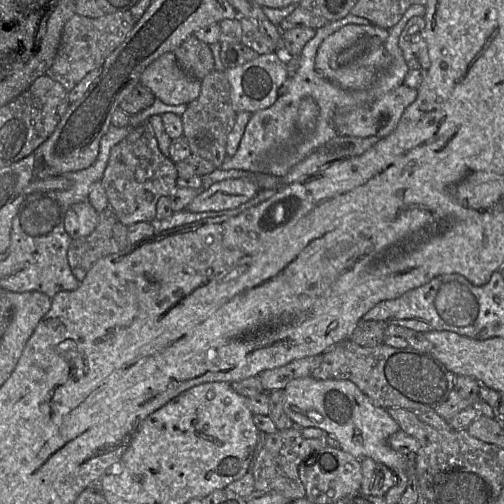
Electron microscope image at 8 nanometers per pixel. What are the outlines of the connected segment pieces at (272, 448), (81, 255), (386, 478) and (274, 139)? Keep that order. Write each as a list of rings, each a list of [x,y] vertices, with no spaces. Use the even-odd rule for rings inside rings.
[[[299,427],[277,429],[264,435],[264,444],[252,466],[255,490],[275,490],[291,501],[305,497],[305,487],[299,477],[299,466],[314,450],[322,447],[327,447],[325,437],[307,439],[301,434]]]
[[[108,207],[99,213],[98,224],[91,234],[71,240],[68,261],[78,281],[83,281],[97,260],[125,249],[113,236],[113,227],[117,222],[114,212]]]
[[[365,457],[359,460],[362,470],[359,491],[366,495],[384,496],[394,483],[394,472],[371,458]]]
[[[411,5],[400,21],[388,30],[385,49],[389,55],[389,64],[375,76],[369,86],[357,91],[341,89],[318,74],[315,69],[316,53],[325,38],[345,25],[371,25],[371,23],[365,18],[348,14],[341,20],[329,22],[324,27],[316,29],[315,36],[306,43],[301,52],[300,66],[295,75],[288,78],[283,87],[279,89],[279,97],[273,105],[252,114],[245,127],[236,154],[231,157],[227,155],[220,169],[244,170],[283,177],[294,165],[306,158],[312,151],[338,136],[334,125],[334,115],[338,109],[370,103],[403,84],[409,68],[398,44],[399,37],[411,18],[415,16],[424,18],[425,12],[424,5]],[[306,96],[310,96],[316,101],[319,106],[319,115],[314,130],[306,136],[300,136],[297,131],[298,107],[302,98]]]

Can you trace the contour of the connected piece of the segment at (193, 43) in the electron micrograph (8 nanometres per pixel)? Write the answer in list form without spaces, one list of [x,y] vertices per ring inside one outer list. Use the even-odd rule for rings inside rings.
[[[194,34],[173,51],[179,68],[189,77],[203,80],[215,70],[215,61],[207,43]]]

